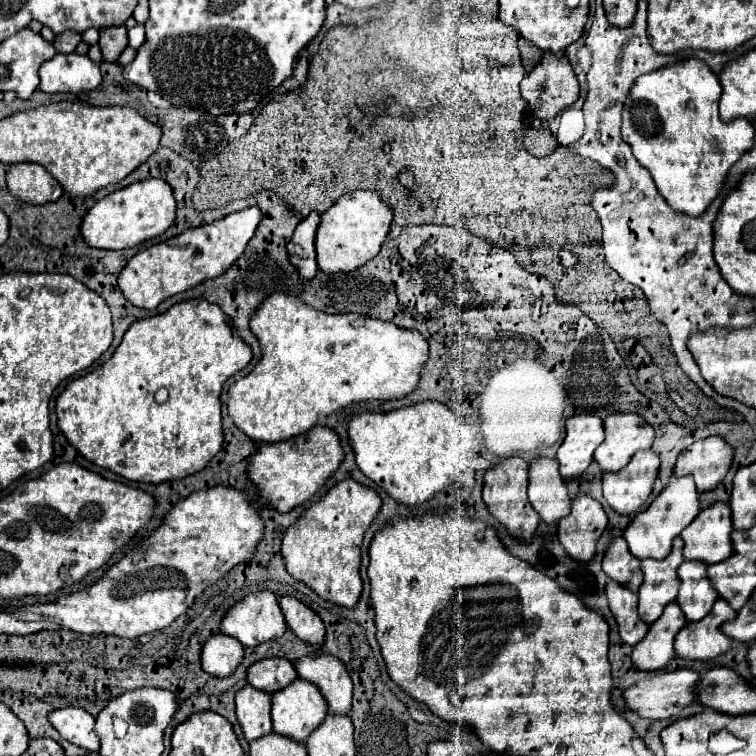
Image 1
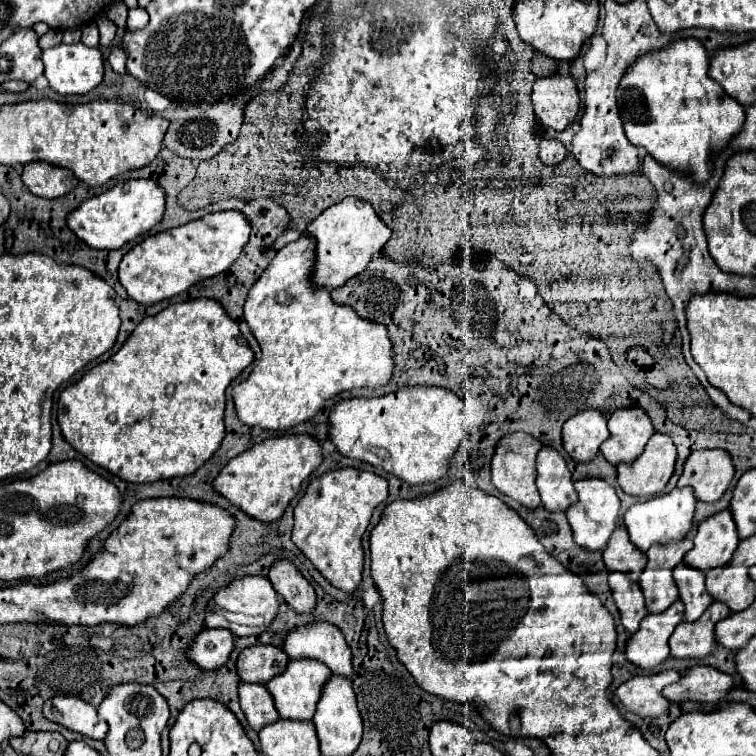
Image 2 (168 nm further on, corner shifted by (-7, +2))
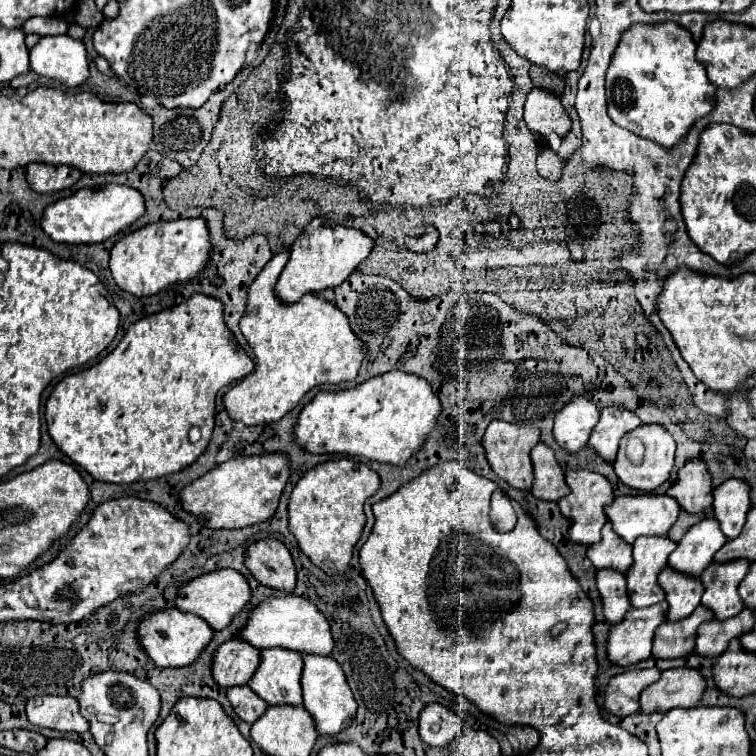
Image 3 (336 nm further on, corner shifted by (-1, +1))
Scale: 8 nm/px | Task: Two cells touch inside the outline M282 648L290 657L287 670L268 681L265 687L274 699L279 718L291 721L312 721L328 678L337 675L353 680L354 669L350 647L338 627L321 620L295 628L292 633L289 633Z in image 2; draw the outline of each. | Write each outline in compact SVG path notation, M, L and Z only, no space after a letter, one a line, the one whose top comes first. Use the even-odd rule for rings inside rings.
M323 620L311 622L301 628L295 628L292 633L289 633L282 648L283 651L287 652L287 656L290 659L308 658L314 661L320 661L329 667L332 675L350 680L354 678L352 653L345 641L345 636L343 636L343 633L341 633L338 627L330 625L330 623L324 623Z
M289 659L287 670L265 684L274 699L279 718L291 721L312 721L323 687L332 674L329 667L313 659Z

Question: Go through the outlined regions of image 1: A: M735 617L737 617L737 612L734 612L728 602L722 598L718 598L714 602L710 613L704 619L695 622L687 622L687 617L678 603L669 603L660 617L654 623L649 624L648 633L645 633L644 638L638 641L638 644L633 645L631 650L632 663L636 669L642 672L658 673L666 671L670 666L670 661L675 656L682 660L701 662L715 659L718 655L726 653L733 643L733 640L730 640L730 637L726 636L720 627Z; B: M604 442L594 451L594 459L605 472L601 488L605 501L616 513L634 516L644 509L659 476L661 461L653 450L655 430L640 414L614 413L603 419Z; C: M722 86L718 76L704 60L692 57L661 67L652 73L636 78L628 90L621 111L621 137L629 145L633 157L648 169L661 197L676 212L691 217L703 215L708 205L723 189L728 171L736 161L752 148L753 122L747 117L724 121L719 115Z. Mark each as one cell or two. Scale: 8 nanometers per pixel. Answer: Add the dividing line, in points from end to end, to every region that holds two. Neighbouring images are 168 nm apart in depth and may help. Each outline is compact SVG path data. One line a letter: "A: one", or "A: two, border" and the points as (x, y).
A: two, border (687, 622), (674, 637), (673, 651), (676, 655)
B: two, border (652, 448), (640, 449), (623, 467), (618, 470), (607, 470), (605, 472)
C: one

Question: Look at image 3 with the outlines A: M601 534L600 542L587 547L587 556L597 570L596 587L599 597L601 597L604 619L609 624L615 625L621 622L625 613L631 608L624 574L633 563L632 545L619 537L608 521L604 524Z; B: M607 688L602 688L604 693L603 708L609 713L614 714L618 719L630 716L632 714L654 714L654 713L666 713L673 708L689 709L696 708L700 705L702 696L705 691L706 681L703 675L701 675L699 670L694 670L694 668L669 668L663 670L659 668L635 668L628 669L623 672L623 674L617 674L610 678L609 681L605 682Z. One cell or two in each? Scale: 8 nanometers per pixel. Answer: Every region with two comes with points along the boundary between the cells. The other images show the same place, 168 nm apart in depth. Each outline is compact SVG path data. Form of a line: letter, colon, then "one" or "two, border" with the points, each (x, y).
A: two, border (597, 570), (603, 567), (612, 567), (623, 575)
B: two, border (661, 671), (659, 678), (640, 692), (638, 700), (640, 712)

